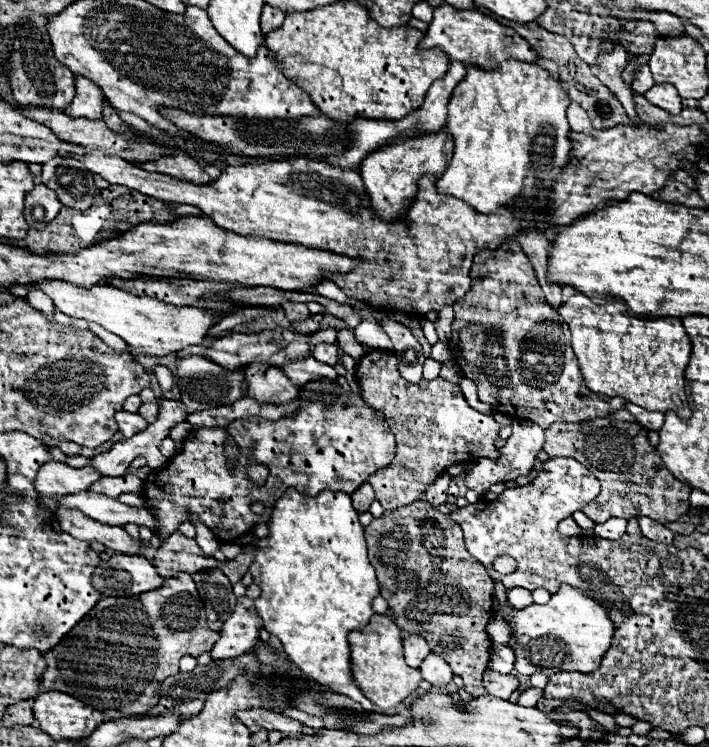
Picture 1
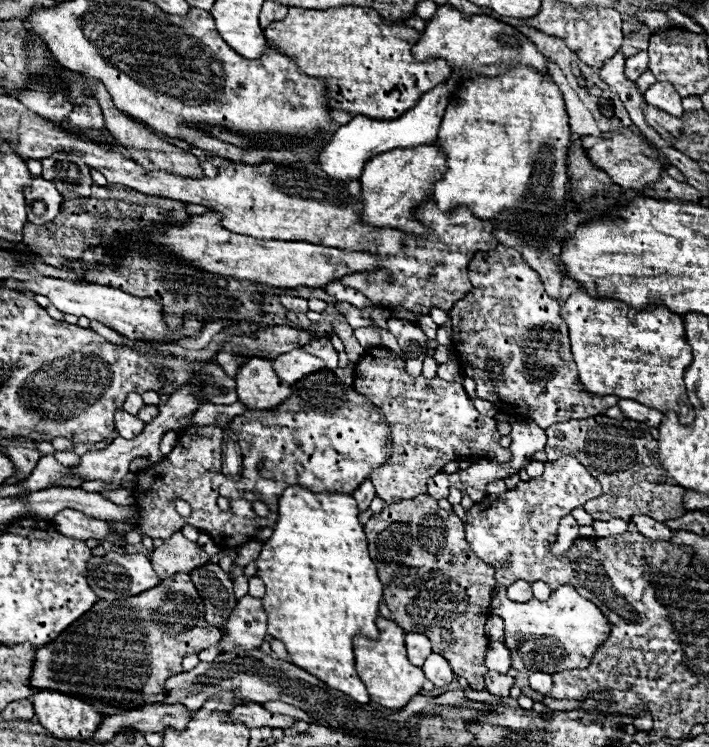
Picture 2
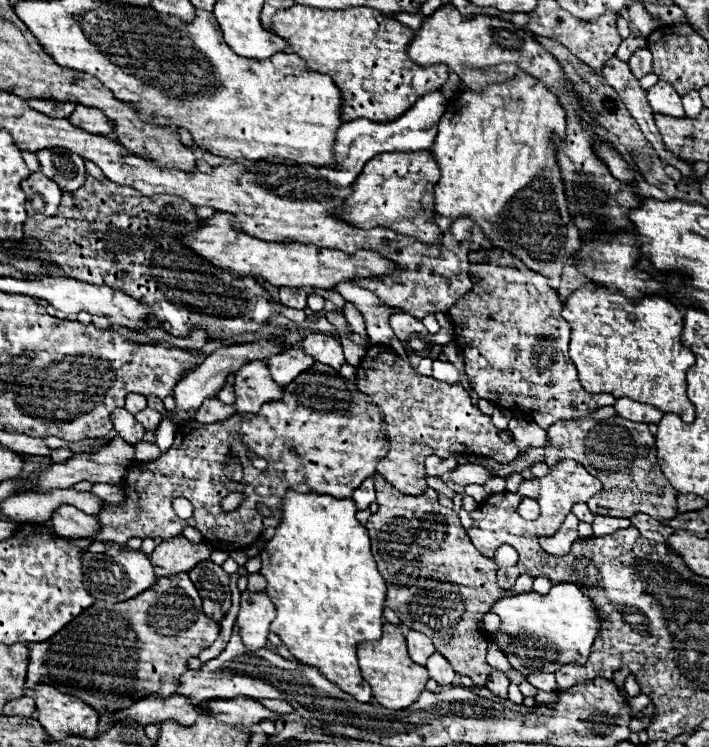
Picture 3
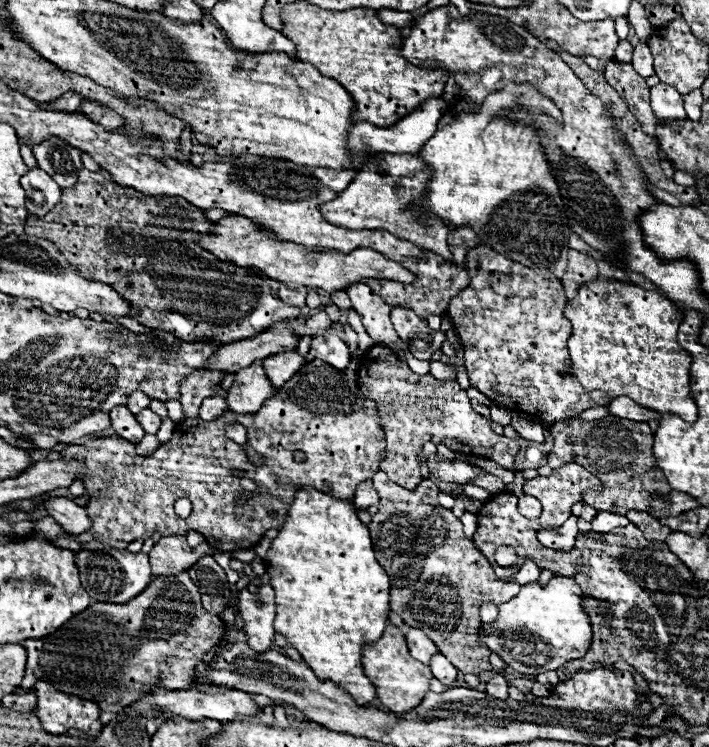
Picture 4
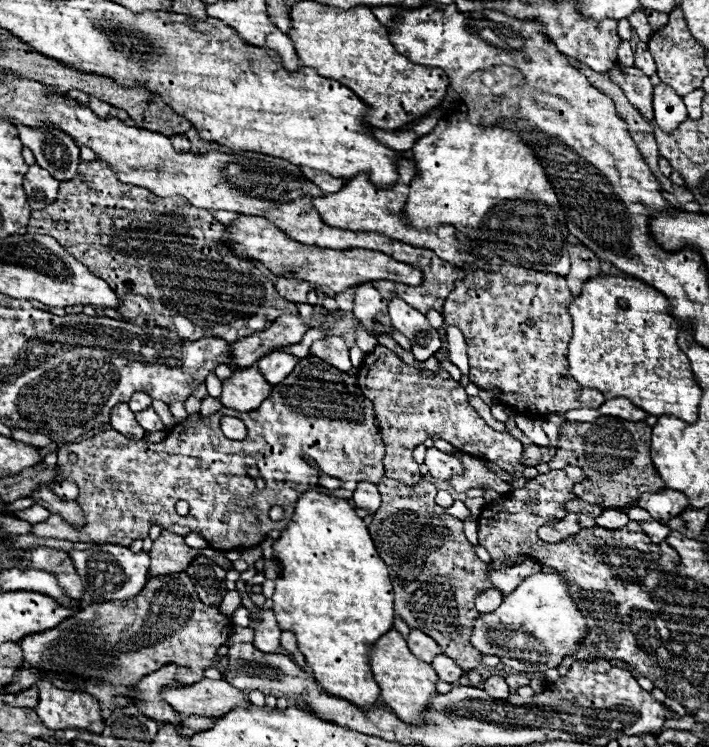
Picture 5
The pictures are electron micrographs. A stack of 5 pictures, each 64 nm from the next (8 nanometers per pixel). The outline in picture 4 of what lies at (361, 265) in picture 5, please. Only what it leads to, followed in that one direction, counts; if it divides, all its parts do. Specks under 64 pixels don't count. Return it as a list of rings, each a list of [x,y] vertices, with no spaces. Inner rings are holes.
[[[236,214],[218,220],[216,228],[212,230],[212,236],[200,240],[200,246],[216,254],[220,260],[228,260],[252,270],[262,270],[268,278],[284,282],[292,288],[308,286],[308,288],[322,288],[326,292],[340,292],[346,286],[358,284],[366,278],[386,278],[386,280],[398,280],[408,284],[416,282],[416,274],[408,272],[398,262],[388,260],[380,252],[358,248],[344,254],[328,248],[316,248],[316,246],[310,248],[286,240],[276,240],[276,236],[272,236],[272,232],[268,232],[266,228],[260,228],[252,220]]]

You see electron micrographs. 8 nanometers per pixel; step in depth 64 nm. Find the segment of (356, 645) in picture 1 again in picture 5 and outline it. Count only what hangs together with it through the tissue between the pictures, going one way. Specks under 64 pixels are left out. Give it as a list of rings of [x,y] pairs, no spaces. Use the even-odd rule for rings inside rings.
[[[396,630],[384,634],[372,646],[372,650],[370,650],[368,656],[370,656],[370,668],[372,668],[372,674],[374,674],[374,680],[378,682],[380,690],[382,690],[382,700],[404,722],[424,724],[426,722],[424,714],[428,712],[428,704],[438,694],[436,692],[438,676],[436,676],[432,664],[426,664],[420,658],[412,656],[412,652],[408,650],[406,640]]]

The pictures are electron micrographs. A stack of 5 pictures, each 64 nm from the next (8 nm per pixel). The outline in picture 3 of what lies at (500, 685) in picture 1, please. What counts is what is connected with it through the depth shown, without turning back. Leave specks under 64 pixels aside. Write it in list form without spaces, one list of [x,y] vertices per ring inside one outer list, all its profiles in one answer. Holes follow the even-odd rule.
[[[492,670],[492,674],[488,676],[488,682],[486,682],[486,688],[494,696],[506,700],[508,698],[508,686],[510,686],[510,680],[506,678],[506,674],[504,672],[498,672],[498,670]]]

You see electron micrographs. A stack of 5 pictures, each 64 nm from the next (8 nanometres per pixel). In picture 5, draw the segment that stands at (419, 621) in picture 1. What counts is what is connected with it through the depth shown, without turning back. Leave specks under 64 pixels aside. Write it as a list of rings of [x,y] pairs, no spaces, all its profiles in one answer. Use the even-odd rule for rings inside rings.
[[[384,478],[378,482],[378,490],[382,494],[382,506],[372,516],[370,534],[376,544],[376,550],[380,558],[386,562],[394,586],[394,608],[396,614],[410,626],[420,628],[422,632],[428,632],[442,648],[444,654],[454,658],[466,672],[480,666],[480,652],[472,648],[470,634],[472,634],[472,622],[478,616],[478,610],[474,608],[474,598],[480,590],[492,588],[492,582],[486,574],[484,562],[474,554],[472,544],[466,540],[462,532],[462,520],[450,516],[444,512],[442,506],[434,502],[436,486],[422,480],[418,484],[400,484],[398,480]]]

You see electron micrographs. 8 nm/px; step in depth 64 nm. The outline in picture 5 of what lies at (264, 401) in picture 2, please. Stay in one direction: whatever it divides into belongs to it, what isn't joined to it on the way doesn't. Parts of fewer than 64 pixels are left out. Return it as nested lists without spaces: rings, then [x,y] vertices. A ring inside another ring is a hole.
[[[256,364],[250,368],[244,368],[230,378],[222,382],[222,394],[220,402],[226,408],[240,410],[240,412],[252,412],[252,408],[258,408],[270,394],[272,386],[260,376]]]

